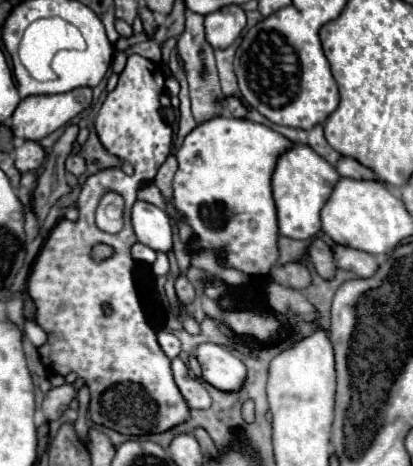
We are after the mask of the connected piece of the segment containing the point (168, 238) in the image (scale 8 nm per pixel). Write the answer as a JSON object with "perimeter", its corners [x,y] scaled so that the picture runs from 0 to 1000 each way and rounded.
{"perimeter":[[[329,431],[320,444],[320,487],[339,521],[373,539],[416,539],[416,483],[412,466],[378,440]]]}

